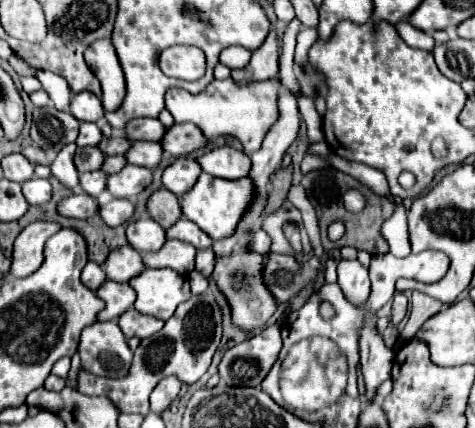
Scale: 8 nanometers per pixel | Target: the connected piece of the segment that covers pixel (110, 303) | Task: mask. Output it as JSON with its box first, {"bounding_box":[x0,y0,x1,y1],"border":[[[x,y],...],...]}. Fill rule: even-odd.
{"bounding_box":[98,281,136,321],"border":[[[106,281],[98,289],[98,297],[106,303],[104,311],[98,315],[98,321],[116,321],[118,315],[128,311],[136,301],[136,291],[128,283]]]}

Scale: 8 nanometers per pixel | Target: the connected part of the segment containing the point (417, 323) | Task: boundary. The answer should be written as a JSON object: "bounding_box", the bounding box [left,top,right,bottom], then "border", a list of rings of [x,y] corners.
{"bounding_box":[400,291,442,341],"border":[[[414,291],[412,293],[412,313],[410,313],[410,319],[408,319],[408,325],[400,331],[400,339],[408,341],[410,337],[414,337],[420,327],[432,317],[436,315],[438,311],[442,309],[442,303],[438,299],[432,299],[420,291]]]}

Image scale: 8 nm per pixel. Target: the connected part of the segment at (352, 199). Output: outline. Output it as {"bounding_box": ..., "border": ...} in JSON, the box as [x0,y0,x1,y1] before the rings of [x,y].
{"bounding_box":[344,189,366,213],"border":[[[350,189],[348,195],[344,195],[344,205],[346,205],[348,211],[358,213],[358,211],[364,209],[364,205],[366,205],[366,197],[364,197],[358,189]]]}

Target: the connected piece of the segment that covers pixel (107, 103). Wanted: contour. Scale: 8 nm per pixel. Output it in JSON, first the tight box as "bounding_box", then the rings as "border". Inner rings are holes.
{"bounding_box":[86,39,126,111],"border":[[[98,39],[94,41],[86,53],[86,63],[94,71],[94,75],[102,83],[102,105],[106,111],[116,111],[126,95],[126,81],[124,73],[116,55],[116,49],[112,47],[110,39]]]}

